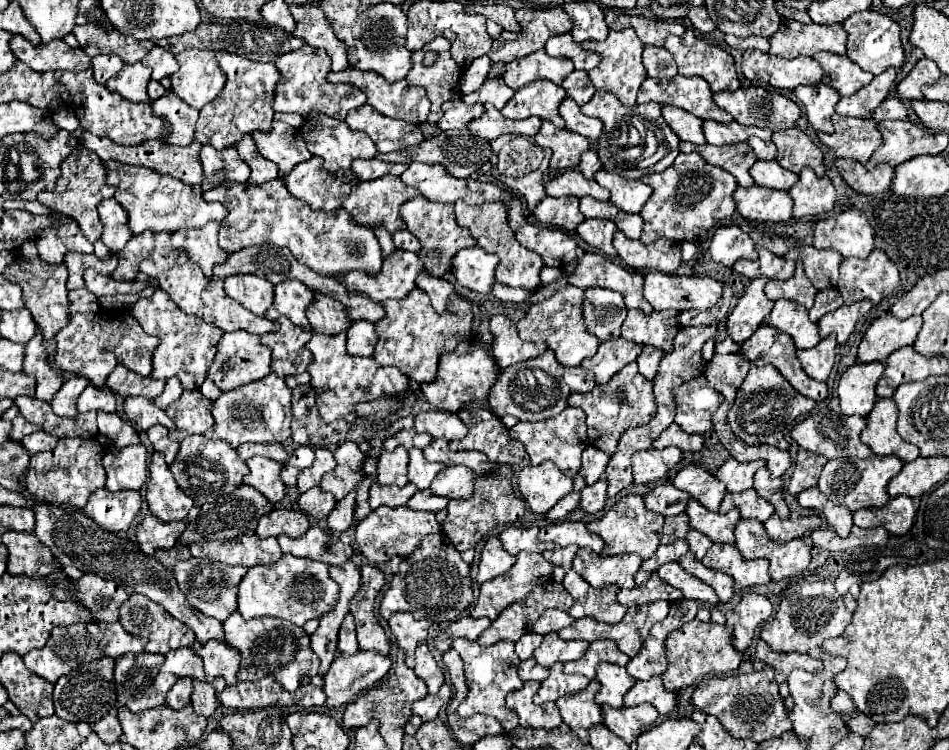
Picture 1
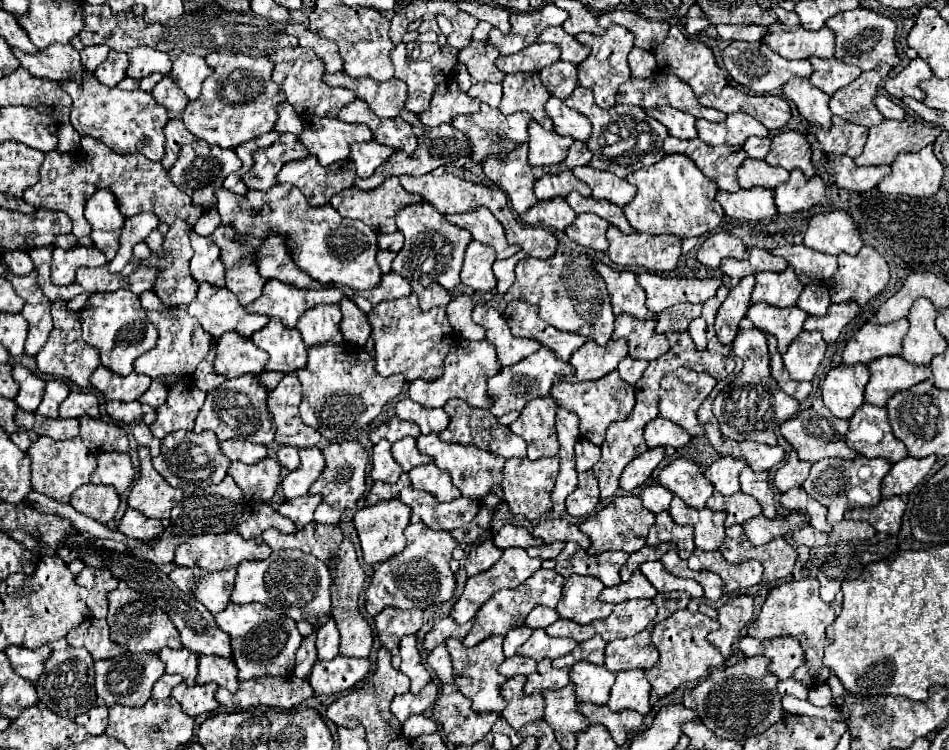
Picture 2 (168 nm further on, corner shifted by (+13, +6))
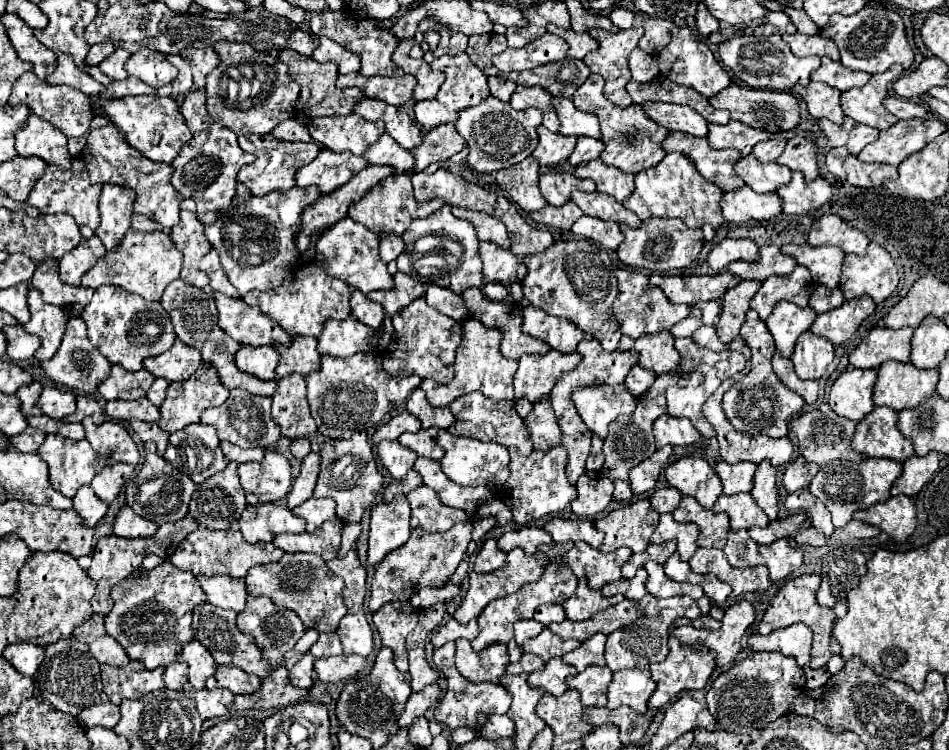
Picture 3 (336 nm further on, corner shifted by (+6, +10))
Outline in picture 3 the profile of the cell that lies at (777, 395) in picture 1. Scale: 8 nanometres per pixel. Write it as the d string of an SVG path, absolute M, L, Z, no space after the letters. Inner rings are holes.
M760 318L746 320L740 336L752 350L752 358L750 358L752 368L744 378L734 382L732 388L724 394L724 398L722 398L724 414L730 420L730 424L740 432L746 432L750 436L766 434L770 438L782 438L788 432L790 418L796 416L804 408L804 398L798 396L796 392L792 392L790 388L786 388L782 384L782 380L774 374L772 356L774 356L776 346L774 346L774 340L772 340L764 320L760 320Z

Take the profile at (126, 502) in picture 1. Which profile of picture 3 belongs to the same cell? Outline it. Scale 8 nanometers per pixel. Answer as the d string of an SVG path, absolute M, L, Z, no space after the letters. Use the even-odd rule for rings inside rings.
M82 486L76 492L72 504L78 510L78 514L84 518L86 526L96 526L108 512L108 504L104 500L100 500L90 486Z

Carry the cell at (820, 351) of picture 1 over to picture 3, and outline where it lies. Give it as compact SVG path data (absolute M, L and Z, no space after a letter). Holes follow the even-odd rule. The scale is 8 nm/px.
M806 330L800 334L790 360L794 362L794 370L800 378L818 380L826 372L826 366L834 360L834 346L828 344L826 338L820 338Z

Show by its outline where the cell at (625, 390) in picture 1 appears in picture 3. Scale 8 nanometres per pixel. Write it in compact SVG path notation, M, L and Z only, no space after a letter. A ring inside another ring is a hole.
M624 384L578 386L572 392L572 402L590 432L602 440L608 436L608 426L616 416L630 414L636 408L636 398Z

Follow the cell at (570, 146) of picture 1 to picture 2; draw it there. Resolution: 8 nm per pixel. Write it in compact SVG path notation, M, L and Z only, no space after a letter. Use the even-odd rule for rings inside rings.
M529 122L529 164L531 166L551 166L567 158L567 150L573 138L559 136L557 132L543 130L537 122Z

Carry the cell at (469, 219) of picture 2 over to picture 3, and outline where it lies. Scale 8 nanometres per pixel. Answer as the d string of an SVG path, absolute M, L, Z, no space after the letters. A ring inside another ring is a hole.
M452 208L452 214L456 218L468 220L474 224L476 228L476 236L480 240L488 240L488 242L496 242L502 248L510 248L510 240L508 240L508 232L504 228L502 220L496 220L494 216L486 216L474 210L464 210L464 208Z

